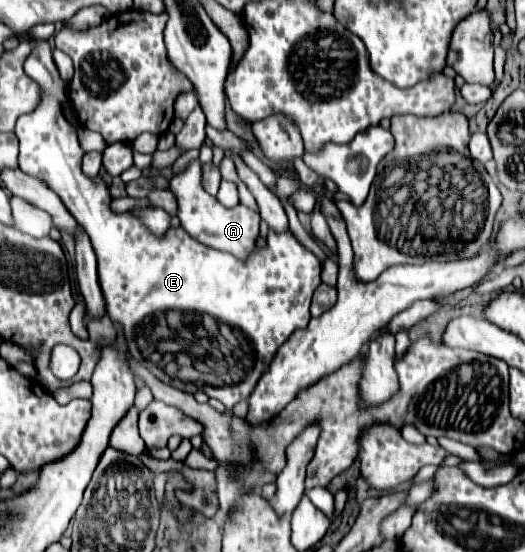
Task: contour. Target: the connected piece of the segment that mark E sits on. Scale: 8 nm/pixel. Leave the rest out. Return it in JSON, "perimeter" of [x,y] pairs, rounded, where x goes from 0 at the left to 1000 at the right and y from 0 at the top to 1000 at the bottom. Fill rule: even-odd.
{"perimeter":[[[69,72],[69,83],[61,83],[57,101],[46,112],[46,130],[76,156],[76,188],[65,203],[46,207],[30,221],[30,246],[38,254],[38,279],[34,279],[34,301],[61,315],[76,319],[91,330],[91,337],[114,355],[130,384],[145,395],[149,406],[160,409],[164,424],[175,435],[175,446],[183,453],[187,505],[194,536],[198,536],[198,554],[202,554],[202,572],[232,591],[240,627],[248,645],[282,667],[301,688],[312,696],[328,696],[339,707],[350,710],[392,710],[400,721],[419,725],[430,736],[430,746],[442,750],[446,732],[457,725],[469,725],[476,710],[488,699],[488,688],[503,678],[510,667],[518,645],[526,634],[552,612],[556,601],[583,594],[590,583],[590,543],[598,525],[606,522],[613,478],[610,471],[587,457],[560,428],[556,420],[510,420],[510,446],[491,449],[469,475],[446,467],[434,457],[419,457],[408,449],[396,449],[370,435],[358,420],[347,413],[324,413],[312,428],[293,428],[255,388],[221,388],[210,377],[210,351],[206,341],[190,322],[171,326],[168,319],[156,315],[152,297],[156,297],[156,268],[149,261],[145,232],[122,214],[118,207],[118,185],[130,178],[130,152],[114,141],[114,130],[103,116],[99,105],[99,87],[88,72]],[[331,558],[347,558],[347,565],[377,565],[377,569],[396,569],[400,576],[411,576],[415,583],[427,583],[442,594],[450,594],[461,605],[461,620],[450,620],[453,627],[427,627],[419,638],[419,649],[396,649],[396,645],[362,645],[362,630],[339,627],[343,616],[331,612],[312,612],[309,605],[316,598],[316,569],[328,565]]]}

